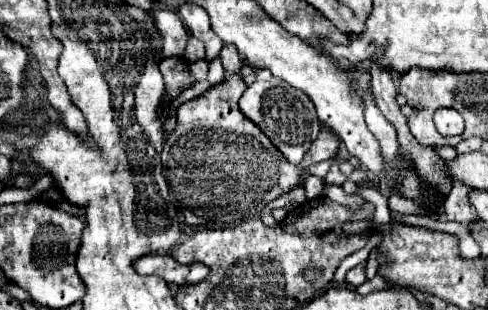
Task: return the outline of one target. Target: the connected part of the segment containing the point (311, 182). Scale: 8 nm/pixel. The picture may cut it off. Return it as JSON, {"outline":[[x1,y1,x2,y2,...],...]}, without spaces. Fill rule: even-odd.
{"outline":[[309,175,305,179,303,186,305,188,306,197,308,197,308,199,314,199,322,195,325,188,324,179],[310,193,312,193,312,195,310,195]]}

